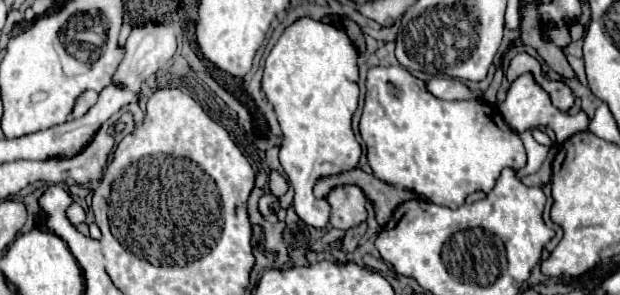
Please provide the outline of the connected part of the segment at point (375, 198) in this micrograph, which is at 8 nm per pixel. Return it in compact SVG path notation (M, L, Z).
M354 169L354 171L346 171L346 173L340 173L340 175L334 175L334 177L328 177L328 179L322 179L320 183L316 183L314 187L314 193L318 199L326 197L334 187L340 187L340 185L358 185L366 199L370 199L374 203L374 211L376 211L376 221L380 225L388 223L392 211L414 197L414 191L408 191L408 189L402 189L402 187L394 187L374 175L368 175L360 169Z

